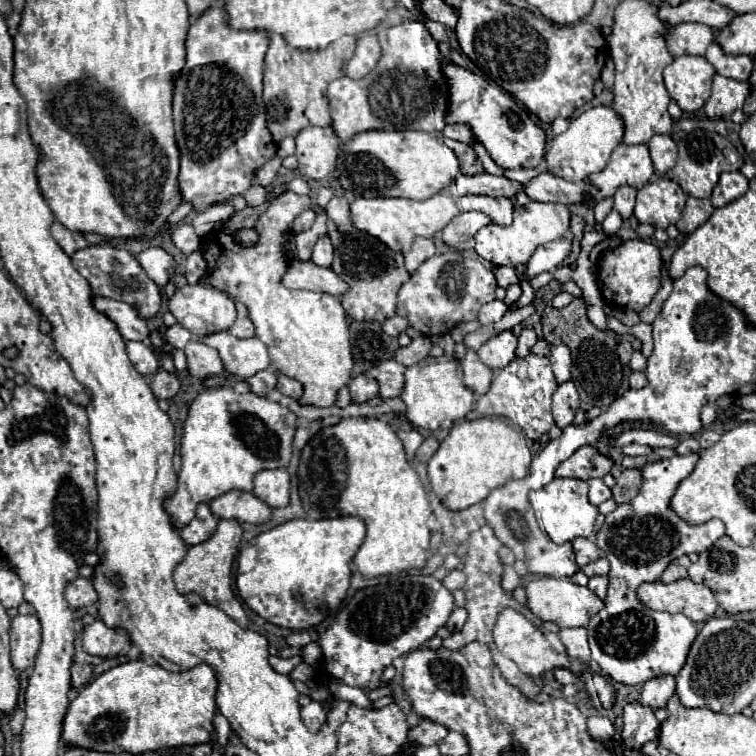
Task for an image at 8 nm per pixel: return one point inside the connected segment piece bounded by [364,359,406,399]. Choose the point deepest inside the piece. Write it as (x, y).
(390, 375)

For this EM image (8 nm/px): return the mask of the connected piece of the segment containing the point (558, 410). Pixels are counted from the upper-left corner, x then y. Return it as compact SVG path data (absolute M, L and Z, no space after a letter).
M572 381L562 383L552 397L552 415L554 415L556 425L560 429L570 425L574 421L578 407L580 407L580 399L578 399L578 391L576 391L574 383Z

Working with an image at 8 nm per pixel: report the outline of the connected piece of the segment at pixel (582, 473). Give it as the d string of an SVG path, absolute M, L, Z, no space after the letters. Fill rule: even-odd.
M584 445L578 451L574 451L558 469L556 477L574 477L574 479L594 479L604 477L610 473L614 461L606 455L602 455L596 447Z

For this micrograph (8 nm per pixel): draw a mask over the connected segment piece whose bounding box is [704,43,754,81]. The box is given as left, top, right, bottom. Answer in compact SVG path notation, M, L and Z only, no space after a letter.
M712 43L706 51L706 61L710 65L714 65L716 73L722 75L722 77L728 77L728 79L736 79L736 81L748 81L750 79L750 73L752 73L752 57L748 55L738 55L738 57L730 57L726 55L720 45Z

